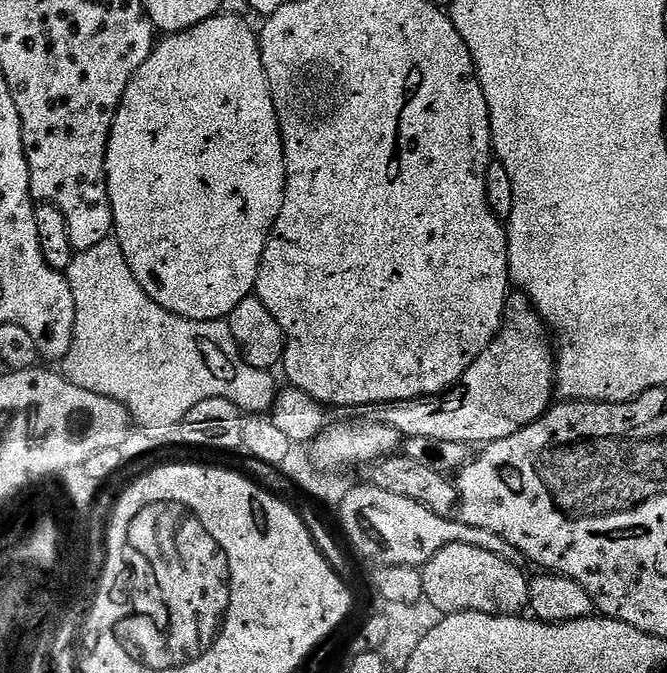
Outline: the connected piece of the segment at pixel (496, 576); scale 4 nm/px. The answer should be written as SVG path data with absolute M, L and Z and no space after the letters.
M448 544L435 552L423 565L424 600L432 603L440 614L453 612L485 612L491 616L515 616L528 608L529 577L524 577L525 569L519 564L511 564L498 554L490 554L490 550L482 550L478 546L465 544Z

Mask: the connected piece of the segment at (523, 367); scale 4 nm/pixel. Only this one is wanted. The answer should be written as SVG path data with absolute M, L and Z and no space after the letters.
M523 294L509 295L504 304L504 320L500 331L486 346L486 350L464 372L458 384L440 397L417 397L406 405L406 416L417 436L436 436L438 439L472 442L501 440L540 419L553 403L556 378L556 354L554 340L544 319L536 313L531 300Z

